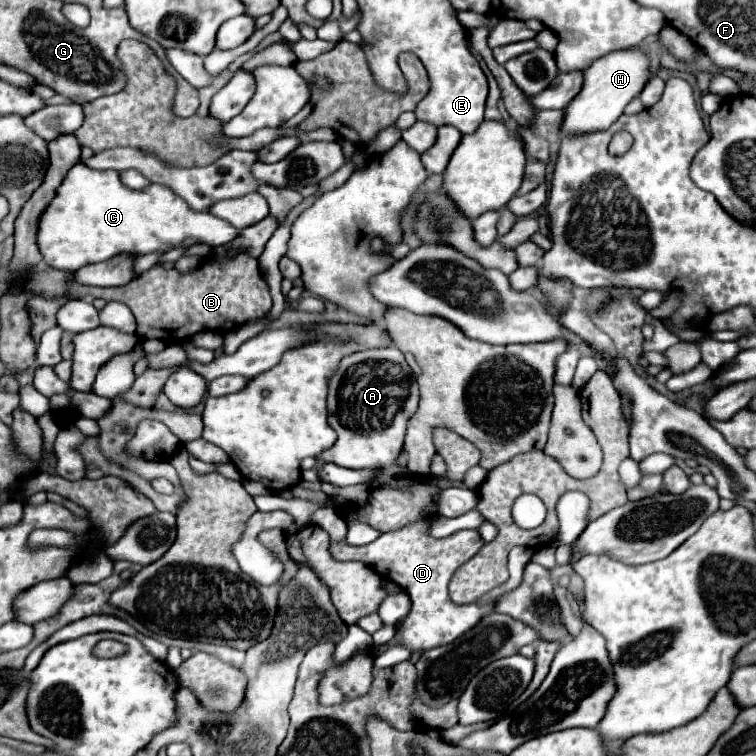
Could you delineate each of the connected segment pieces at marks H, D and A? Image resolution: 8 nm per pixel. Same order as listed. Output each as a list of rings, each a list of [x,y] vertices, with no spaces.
[[[640,48],[630,50],[614,50],[606,56],[598,58],[584,70],[584,88],[580,90],[580,96],[572,100],[572,104],[566,106],[566,116],[562,130],[566,134],[580,134],[580,132],[594,132],[594,130],[606,130],[610,124],[620,118],[624,108],[632,98],[636,98],[646,82],[650,80],[650,60],[646,52]]]
[[[418,520],[400,530],[382,534],[376,542],[366,546],[350,546],[346,542],[332,542],[330,552],[336,560],[360,560],[380,572],[386,580],[396,582],[412,600],[412,610],[404,620],[404,640],[412,644],[416,650],[429,650],[438,646],[450,644],[460,638],[464,632],[472,630],[488,612],[492,612],[496,600],[512,590],[516,590],[522,582],[524,566],[530,562],[534,550],[516,546],[510,552],[510,578],[500,588],[494,588],[486,596],[482,596],[474,604],[454,604],[448,596],[448,582],[452,574],[468,562],[476,552],[484,546],[478,530],[460,530],[448,538],[432,538],[428,534],[430,520]]]
[[[390,346],[390,348],[376,348],[376,350],[364,350],[356,352],[352,356],[346,356],[340,362],[338,372],[332,376],[328,384],[328,422],[336,430],[338,440],[332,448],[328,448],[324,454],[318,456],[318,460],[324,462],[334,462],[344,468],[370,468],[370,470],[380,470],[382,474],[378,476],[378,484],[388,486],[388,470],[396,466],[396,458],[404,446],[404,434],[406,434],[406,424],[418,410],[418,384],[416,376],[410,370],[410,366],[404,360],[404,354]]]

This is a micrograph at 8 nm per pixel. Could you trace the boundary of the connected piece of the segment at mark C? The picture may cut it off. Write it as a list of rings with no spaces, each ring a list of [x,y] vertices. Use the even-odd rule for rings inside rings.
[[[76,164],[56,190],[56,196],[38,218],[38,250],[48,266],[72,270],[104,262],[120,252],[144,256],[156,250],[172,250],[176,246],[210,244],[224,246],[238,236],[234,226],[204,212],[192,212],[170,188],[148,184],[144,190],[130,190],[120,182],[116,170],[90,170]]]

